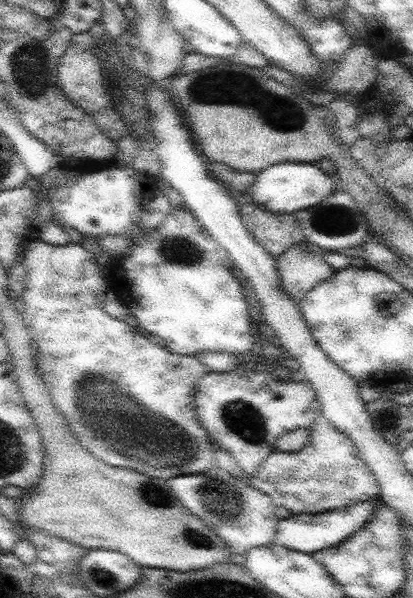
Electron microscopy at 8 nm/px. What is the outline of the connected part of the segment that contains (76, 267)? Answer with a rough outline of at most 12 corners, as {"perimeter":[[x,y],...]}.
{"perimeter":[[73,241],[28,245],[35,360],[78,441],[166,481],[218,464],[211,371],[104,309]]}

